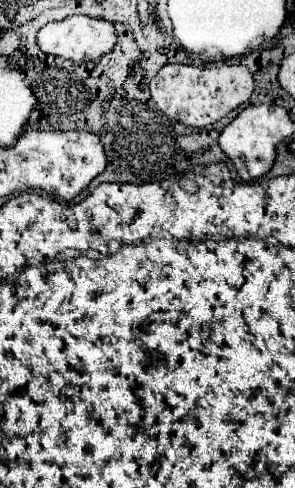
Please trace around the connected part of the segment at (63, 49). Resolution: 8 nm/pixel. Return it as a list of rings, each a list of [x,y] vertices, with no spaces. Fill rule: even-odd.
[[[68,16],[60,22],[50,22],[42,26],[36,34],[36,42],[44,54],[68,58],[72,62],[82,62],[82,60],[96,60],[102,54],[110,52],[116,42],[116,34],[114,34],[114,26],[106,20],[90,18],[90,16]]]

